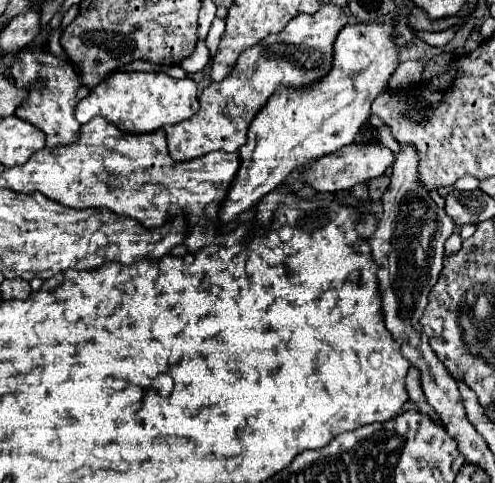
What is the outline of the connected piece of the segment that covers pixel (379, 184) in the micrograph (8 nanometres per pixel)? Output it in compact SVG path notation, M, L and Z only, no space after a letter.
M380 176L380 178L370 180L370 182L368 182L370 198L372 198L372 200L380 200L380 198L382 198L382 194L386 192L386 188L388 188L388 182L390 182L390 178L388 178L388 176Z

